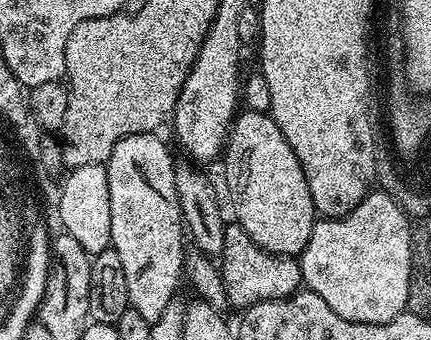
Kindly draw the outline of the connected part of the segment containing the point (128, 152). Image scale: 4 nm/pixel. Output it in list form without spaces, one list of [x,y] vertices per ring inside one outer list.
[[[155,132],[124,137],[108,157],[110,183],[110,235],[112,249],[122,259],[126,291],[131,309],[153,322],[166,311],[166,303],[177,296],[184,274],[186,230],[180,215],[176,190],[176,166],[172,153]]]

